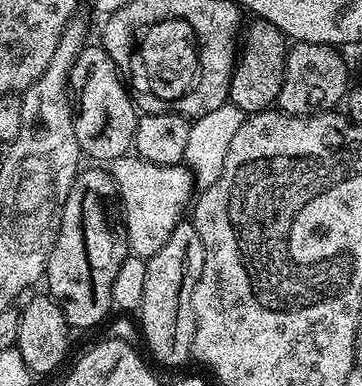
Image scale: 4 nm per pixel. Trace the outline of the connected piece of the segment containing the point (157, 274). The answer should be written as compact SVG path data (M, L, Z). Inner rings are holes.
M191 221L180 222L170 233L170 241L146 260L146 285L142 288L138 318L153 357L168 367L176 367L192 355L196 328L192 287L202 277L203 264L202 237L198 237L198 229Z

